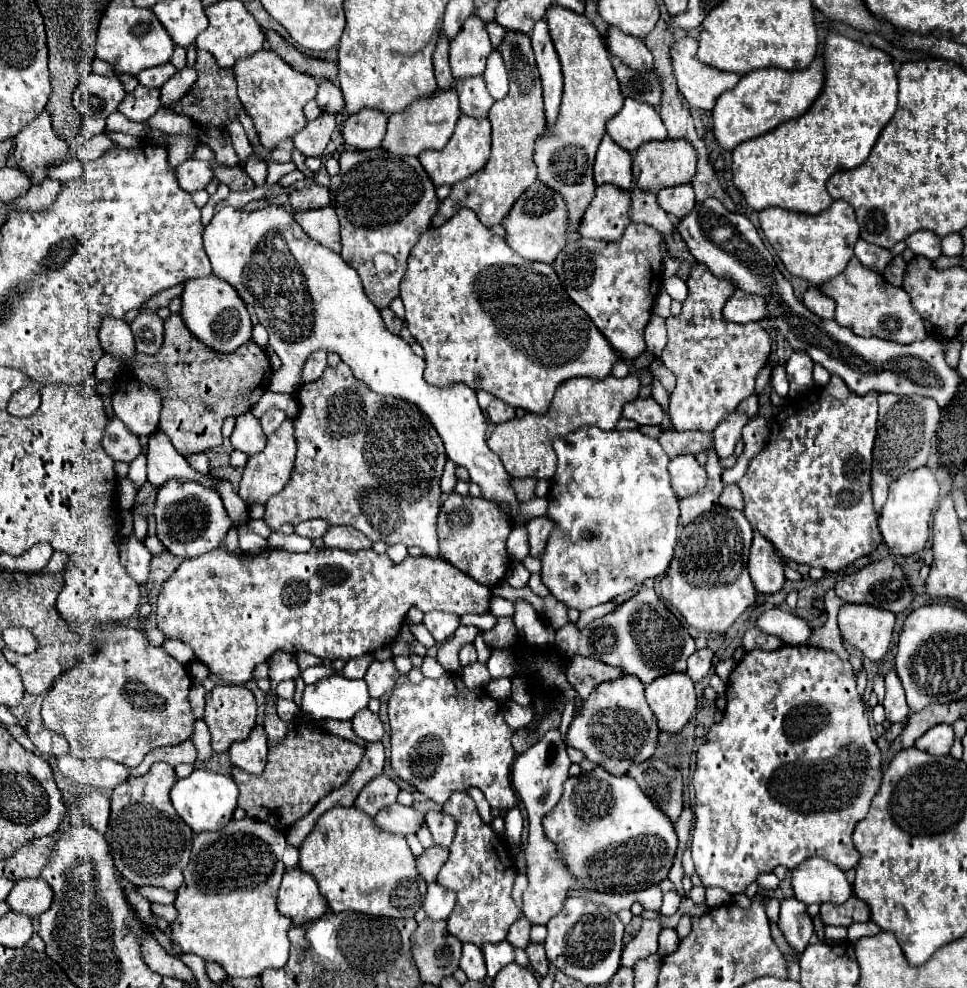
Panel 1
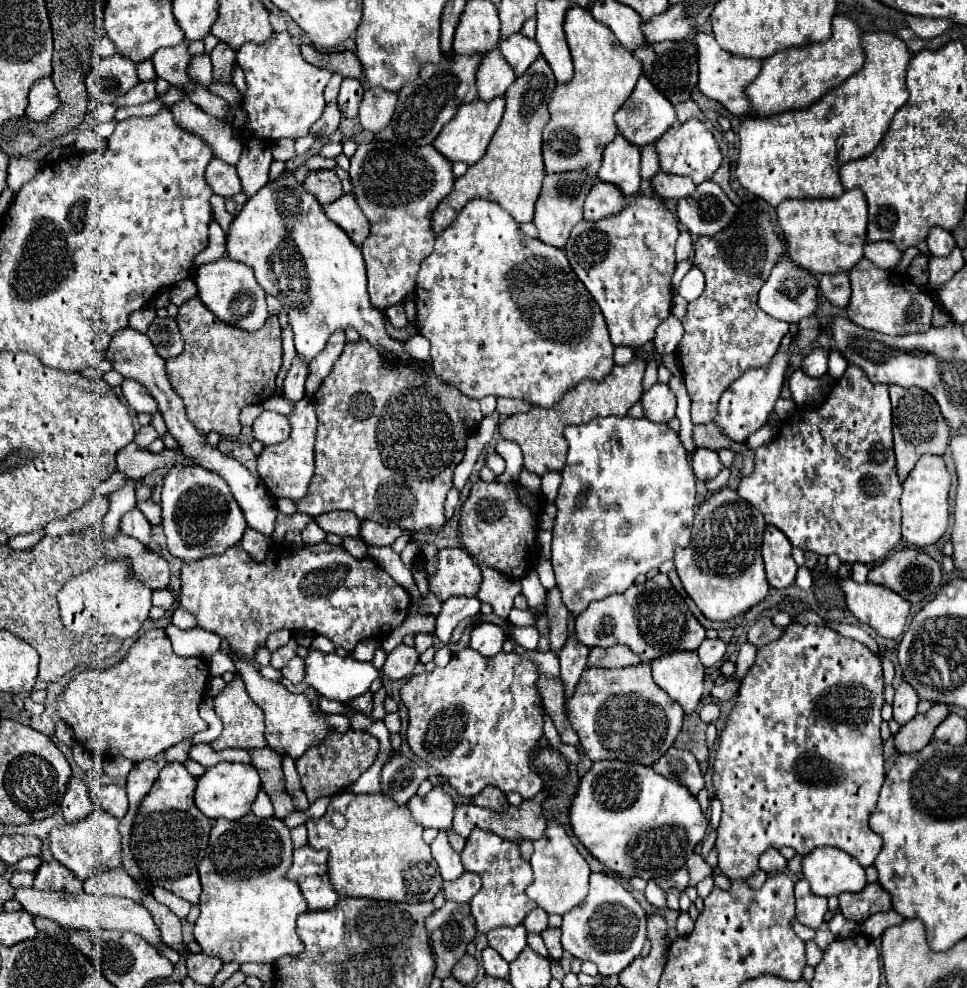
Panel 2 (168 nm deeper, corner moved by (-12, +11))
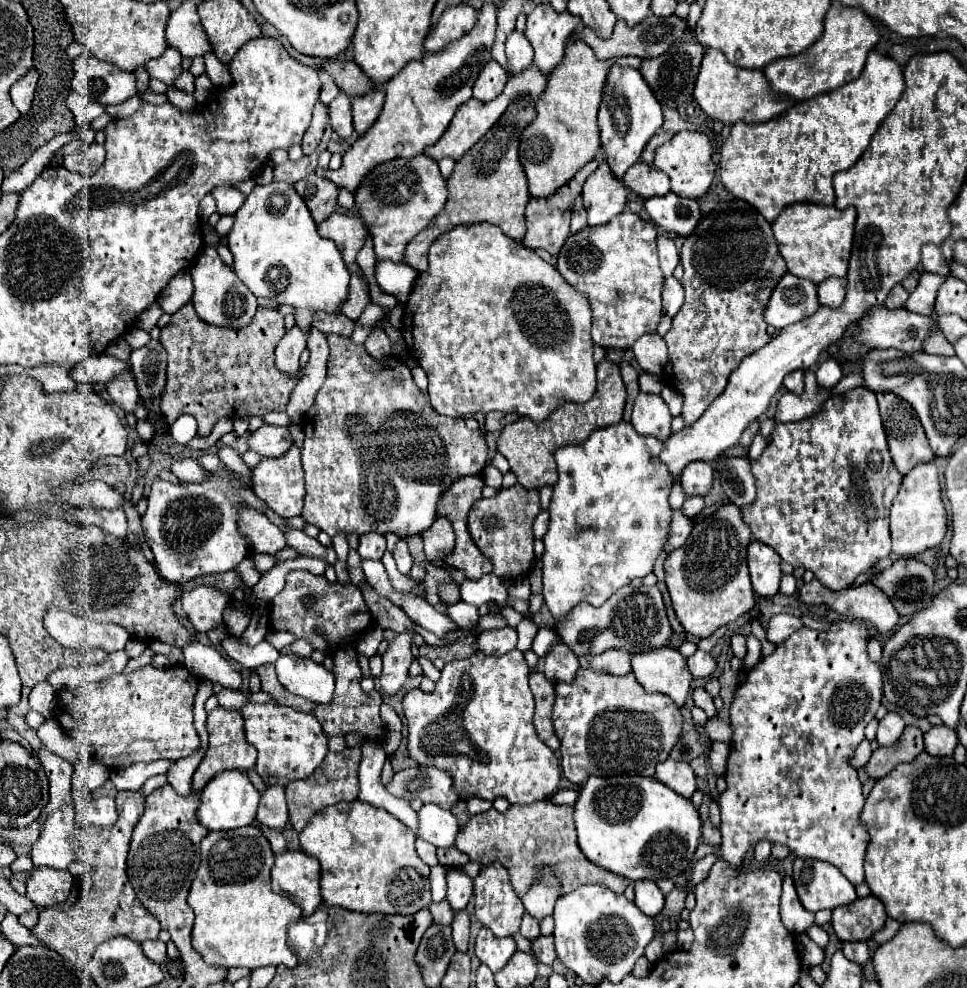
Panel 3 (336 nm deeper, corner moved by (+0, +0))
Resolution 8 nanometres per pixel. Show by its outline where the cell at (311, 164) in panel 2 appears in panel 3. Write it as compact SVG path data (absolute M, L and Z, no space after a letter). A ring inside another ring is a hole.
M486 3L478 11L476 27L466 37L450 41L440 53L426 53L422 61L410 61L386 83L386 103L378 121L342 155L342 167L338 171L328 171L326 177L354 195L362 179L376 165L396 157L414 157L428 145L434 145L450 125L456 109L472 97L472 85L480 69L492 59L494 33L496 5Z

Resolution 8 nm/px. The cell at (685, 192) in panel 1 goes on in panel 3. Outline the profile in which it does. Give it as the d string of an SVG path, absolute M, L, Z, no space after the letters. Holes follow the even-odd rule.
M644 161L634 163L626 175L624 175L624 185L640 195L642 199L650 199L656 195L666 195L670 191L670 183L666 173L658 171L654 165L648 165Z

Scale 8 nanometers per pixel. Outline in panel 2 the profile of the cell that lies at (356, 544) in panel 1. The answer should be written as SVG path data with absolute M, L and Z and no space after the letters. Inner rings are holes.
M362 520L360 522L360 538L368 544L368 546L390 546L394 544L394 540L402 534L400 528L394 526L380 526L376 522L370 520Z

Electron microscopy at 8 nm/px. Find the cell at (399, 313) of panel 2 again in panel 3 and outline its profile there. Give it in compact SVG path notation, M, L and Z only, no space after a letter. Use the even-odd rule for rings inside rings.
M380 327L370 333L370 337L366 339L364 347L366 347L368 355L374 357L374 359L382 359L382 357L390 355L390 339L384 333L384 329L380 329Z

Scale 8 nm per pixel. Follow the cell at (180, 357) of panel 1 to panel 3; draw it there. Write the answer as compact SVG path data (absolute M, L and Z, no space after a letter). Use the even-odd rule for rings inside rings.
M186 303L182 309L178 309L160 335L160 343L168 353L168 381L166 381L166 393L162 395L162 413L168 425L172 425L180 415L186 413L198 421L198 435L206 437L222 417L230 419L252 417L252 415L262 417L264 413L270 411L284 411L292 389L302 377L300 371L296 375L280 373L274 365L274 347L284 337L284 333L286 333L284 317L278 313L278 309L272 307L258 307L254 319L242 329L214 327L202 321L196 315L192 303Z

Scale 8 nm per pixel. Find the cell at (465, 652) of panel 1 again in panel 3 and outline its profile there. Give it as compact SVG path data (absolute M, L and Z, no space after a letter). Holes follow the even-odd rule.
M514 627L482 631L476 639L476 651L504 655L512 649L516 649L516 629Z

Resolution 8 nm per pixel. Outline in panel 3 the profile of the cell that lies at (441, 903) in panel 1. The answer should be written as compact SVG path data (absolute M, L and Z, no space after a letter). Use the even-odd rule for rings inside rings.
M450 869L446 873L448 883L448 895L446 901L454 911L466 909L470 897L472 897L472 879L462 869Z

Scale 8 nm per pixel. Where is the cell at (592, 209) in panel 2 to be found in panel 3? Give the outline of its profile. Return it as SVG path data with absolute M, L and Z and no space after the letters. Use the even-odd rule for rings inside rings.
M576 199L572 207L572 233L578 233L586 227L586 211L582 209L582 201Z

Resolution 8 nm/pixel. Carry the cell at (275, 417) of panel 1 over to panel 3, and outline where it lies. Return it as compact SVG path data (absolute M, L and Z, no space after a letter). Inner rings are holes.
M294 325L280 339L280 343L276 345L276 367L282 373L290 375L290 373L300 371L298 359L300 359L300 353L304 351L304 347L306 347L306 337L308 337L308 333L304 329L300 329L298 325Z

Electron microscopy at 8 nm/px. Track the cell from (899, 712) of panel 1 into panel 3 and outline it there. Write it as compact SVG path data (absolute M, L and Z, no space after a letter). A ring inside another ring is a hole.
M886 713L882 719L880 719L880 727L878 727L878 733L876 733L876 741L880 747L890 747L898 741L898 737L902 735L904 731L904 719L898 715L898 713Z

